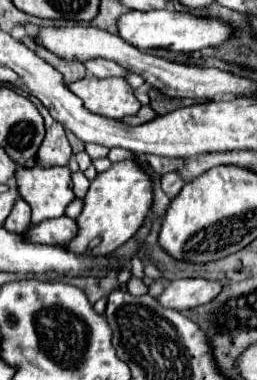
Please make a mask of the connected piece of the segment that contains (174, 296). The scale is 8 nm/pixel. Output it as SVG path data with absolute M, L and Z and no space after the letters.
M176 279L170 281L164 293L158 297L158 301L164 307L170 309L194 309L204 305L206 301L212 301L212 297L220 295L220 289L224 289L222 283L218 281L208 281L208 279Z

